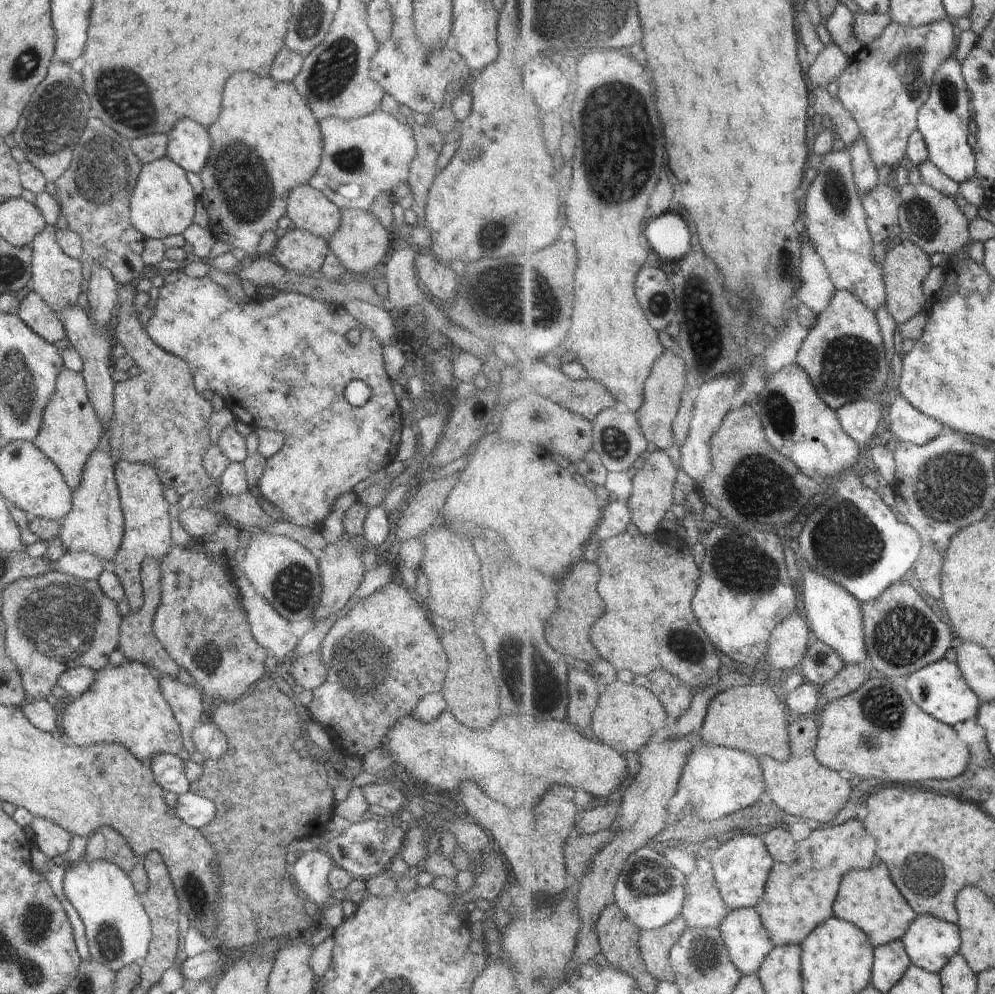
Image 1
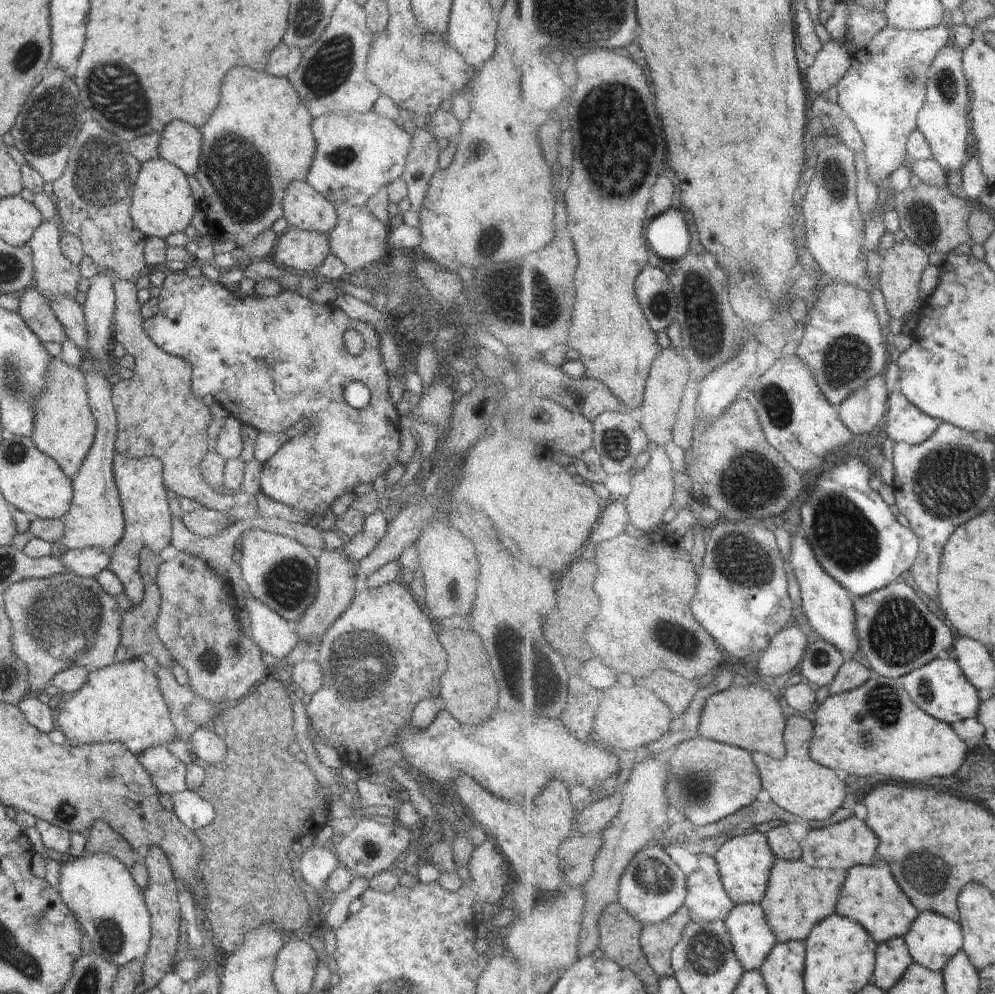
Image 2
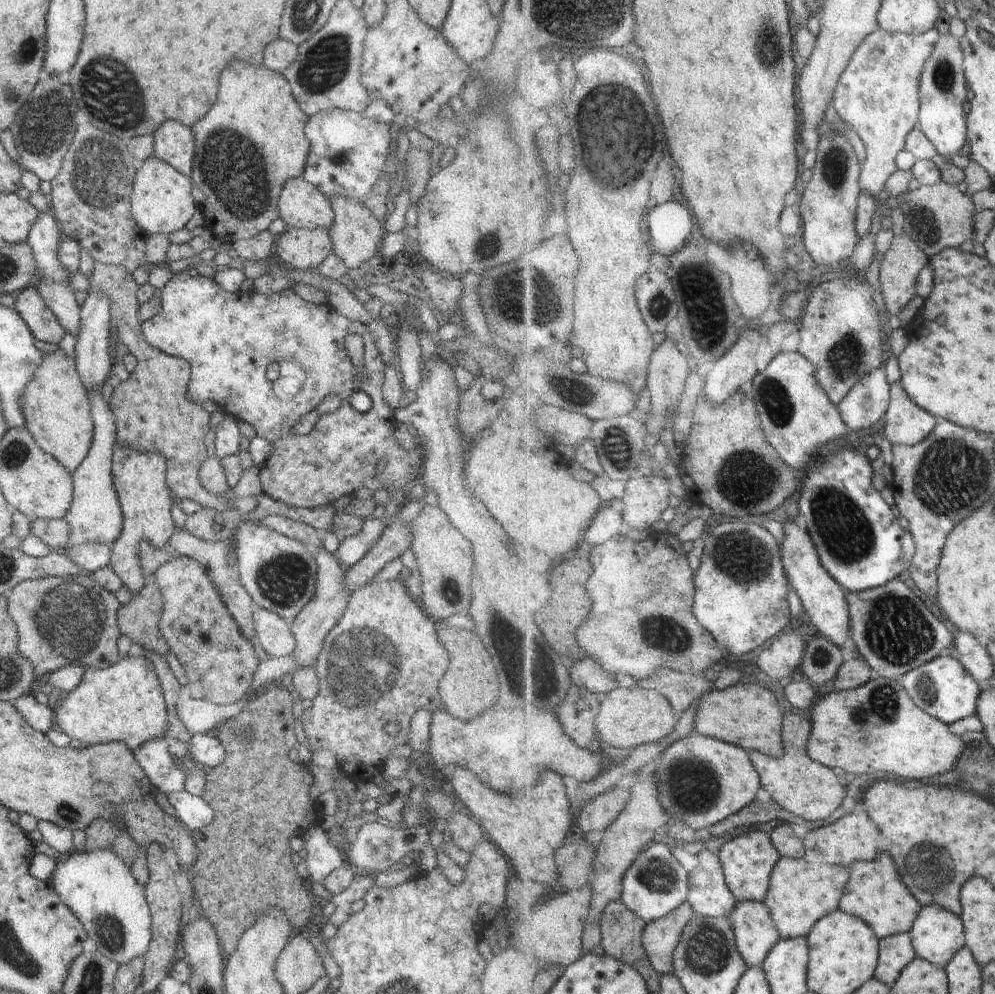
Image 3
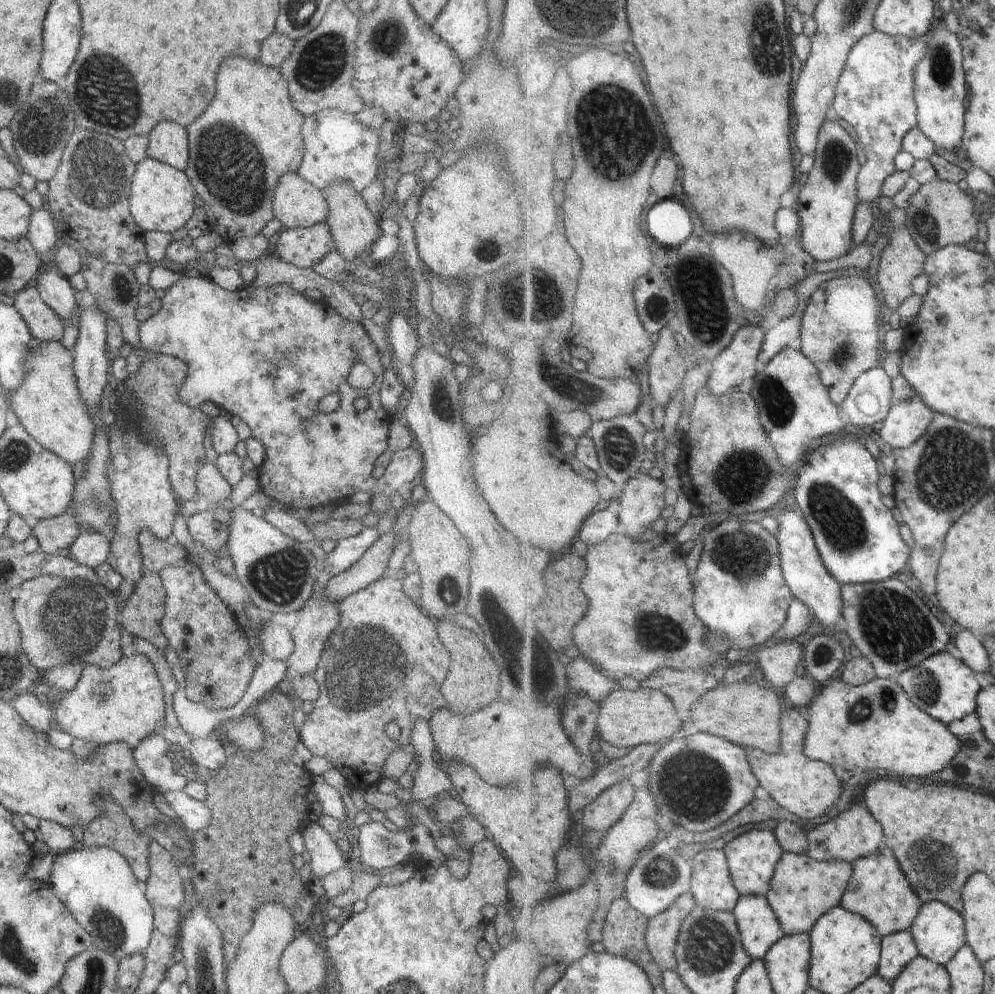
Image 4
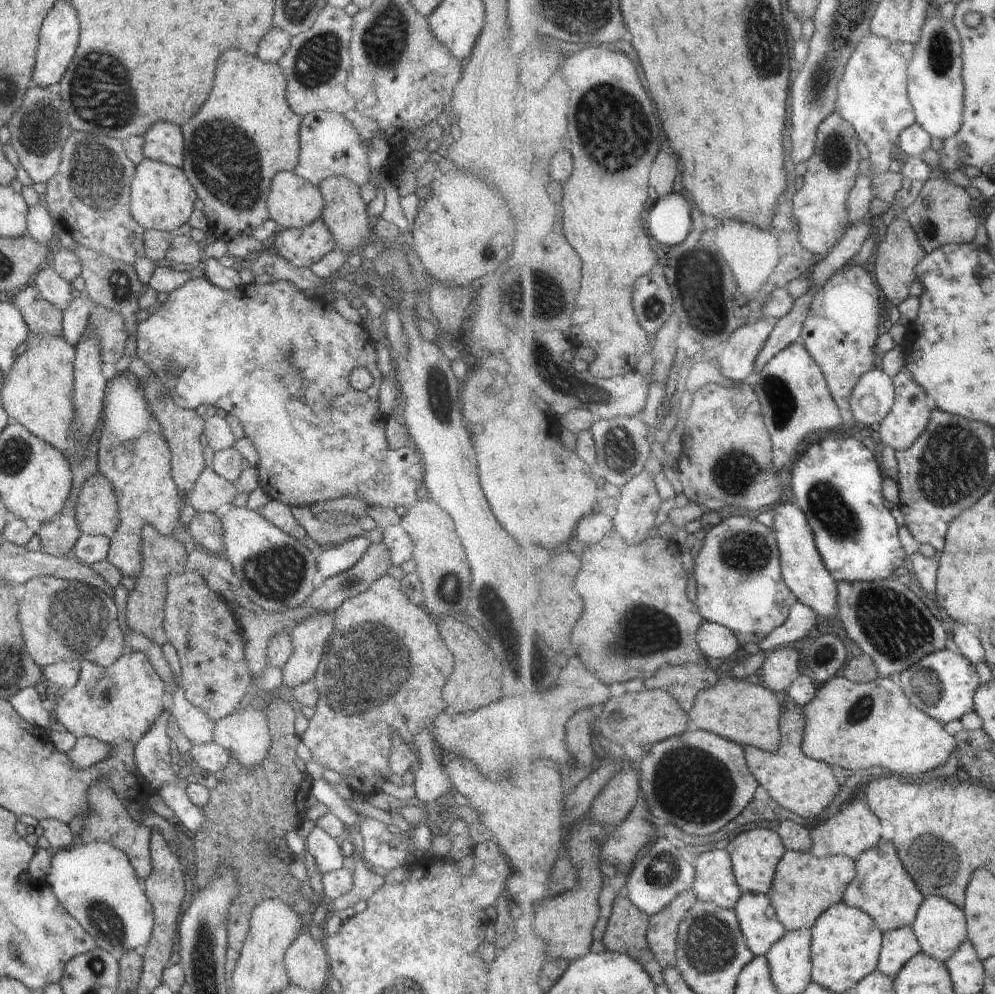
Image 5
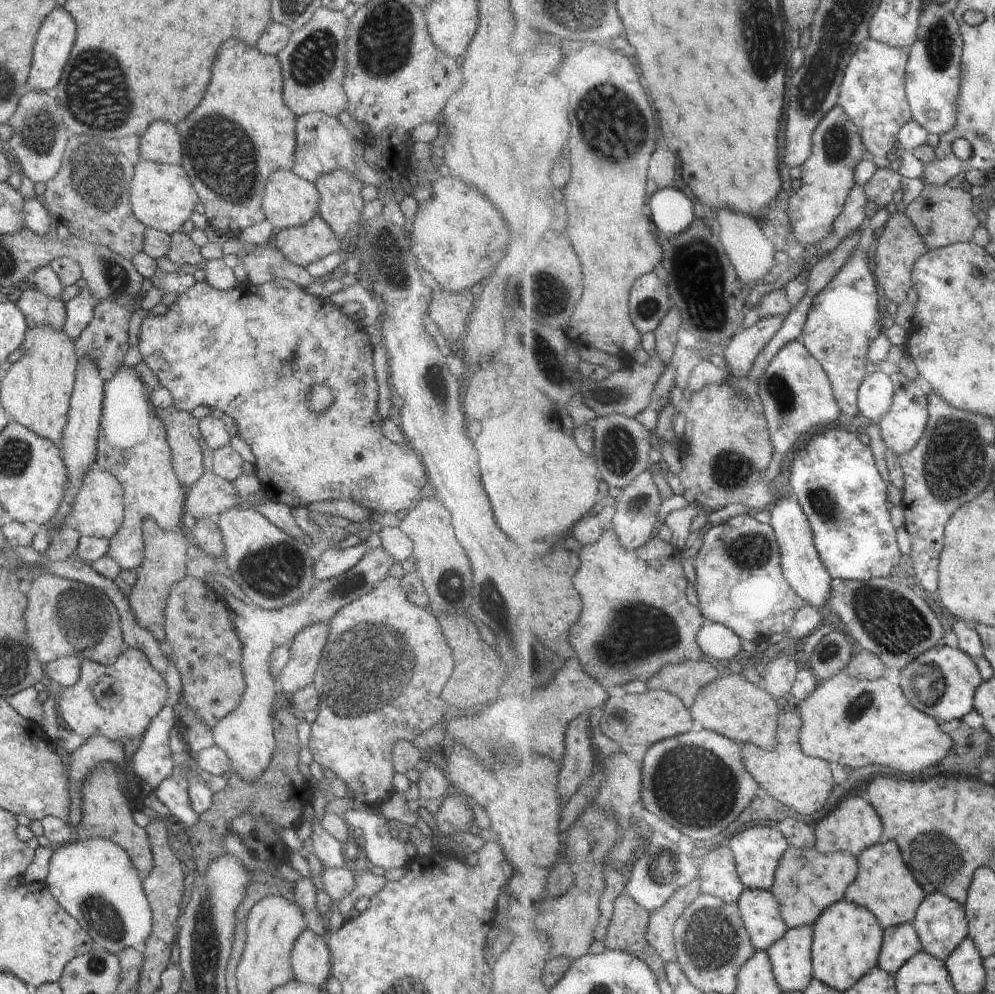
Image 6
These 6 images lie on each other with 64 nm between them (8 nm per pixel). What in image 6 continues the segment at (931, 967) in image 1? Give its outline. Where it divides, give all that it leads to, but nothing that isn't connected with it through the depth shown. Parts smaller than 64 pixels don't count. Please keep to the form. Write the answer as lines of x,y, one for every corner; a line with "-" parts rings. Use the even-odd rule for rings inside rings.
942,892
927,895
927,900
920,906
914,923
920,933
920,938
923,939
925,950
944,961
947,961
971,934
967,907

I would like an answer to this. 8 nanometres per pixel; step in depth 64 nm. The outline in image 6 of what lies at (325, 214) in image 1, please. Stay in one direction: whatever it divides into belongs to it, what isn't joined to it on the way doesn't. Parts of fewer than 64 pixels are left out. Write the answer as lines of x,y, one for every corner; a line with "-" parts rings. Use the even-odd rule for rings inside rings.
274,170
266,182
262,196
262,210
266,221
276,230
304,226
316,216
320,206
320,193
314,183
294,174
292,170

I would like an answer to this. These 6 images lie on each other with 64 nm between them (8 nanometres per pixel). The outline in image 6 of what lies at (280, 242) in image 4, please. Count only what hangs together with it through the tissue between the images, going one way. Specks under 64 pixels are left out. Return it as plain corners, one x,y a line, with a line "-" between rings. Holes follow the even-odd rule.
317,213
304,226
277,230
271,245
280,250
292,264
306,267
330,254
338,253
340,238

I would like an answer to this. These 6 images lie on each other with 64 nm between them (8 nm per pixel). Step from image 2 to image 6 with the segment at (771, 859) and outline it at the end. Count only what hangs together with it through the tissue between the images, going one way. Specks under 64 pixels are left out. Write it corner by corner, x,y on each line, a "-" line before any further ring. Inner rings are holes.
763,826
745,829
737,837
731,838
728,845
735,854
740,878
743,879
745,886
752,890
771,891
774,888
780,863
783,861
784,855
791,849
791,843
779,828

